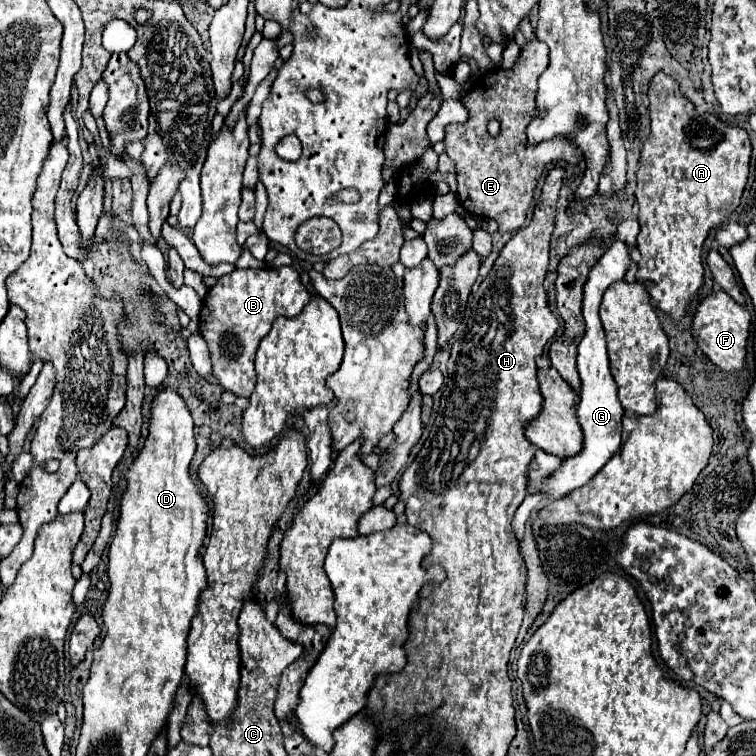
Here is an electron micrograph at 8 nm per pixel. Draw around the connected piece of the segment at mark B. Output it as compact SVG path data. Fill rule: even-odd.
M294 267L234 269L220 277L216 285L210 287L200 311L200 333L208 343L218 383L240 397L250 397L256 387L254 355L260 339L278 317L300 315L310 303L310 297L310 291L302 285Z

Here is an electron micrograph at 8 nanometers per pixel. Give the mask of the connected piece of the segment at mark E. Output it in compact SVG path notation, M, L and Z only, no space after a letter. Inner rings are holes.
M538 39L530 41L522 47L512 69L492 69L484 73L472 91L462 99L470 111L470 119L462 125L452 123L446 127L446 155L456 163L460 205L468 213L494 219L500 233L516 233L522 229L534 199L534 189L548 163L566 161L576 165L582 161L582 151L572 147L565 137L555 137L534 146L527 145L526 125L536 113L536 85L546 67L548 47ZM490 119L496 119L502 125L496 137L486 129Z

